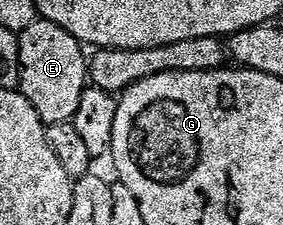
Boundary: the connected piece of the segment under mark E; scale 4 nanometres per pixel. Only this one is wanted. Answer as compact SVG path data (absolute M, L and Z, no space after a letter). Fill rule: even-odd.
M36 20L27 30L21 31L20 93L30 101L32 108L36 108L46 126L68 122L76 116L76 108L80 108L80 98L88 85L88 54L85 52L83 43L77 42L55 22Z

